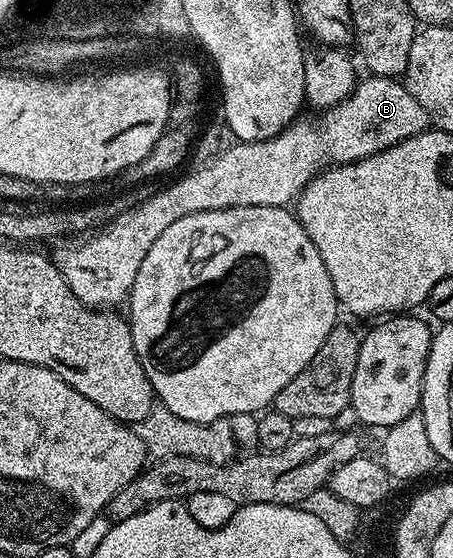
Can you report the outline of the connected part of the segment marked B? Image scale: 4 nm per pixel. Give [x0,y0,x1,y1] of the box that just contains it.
[57,75,429,311]

